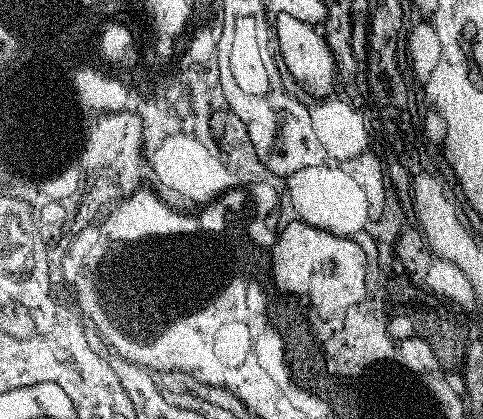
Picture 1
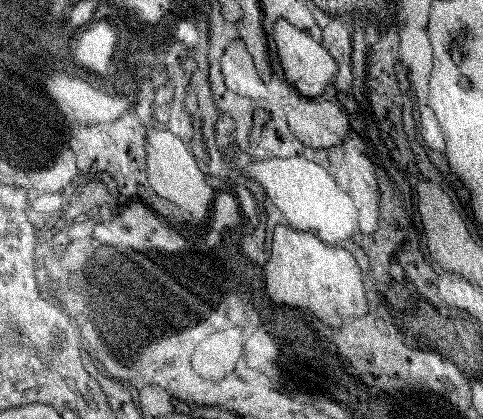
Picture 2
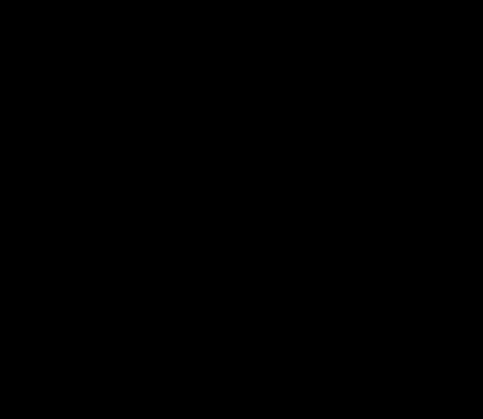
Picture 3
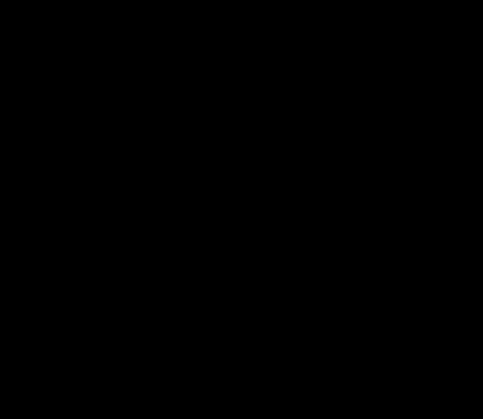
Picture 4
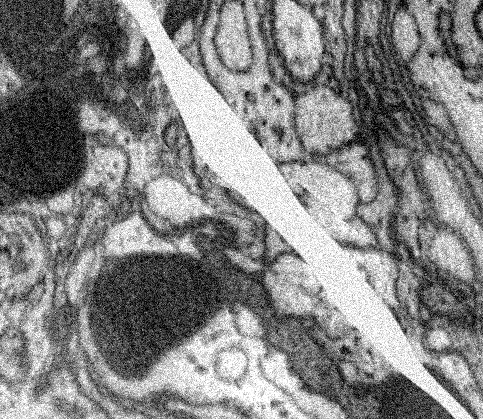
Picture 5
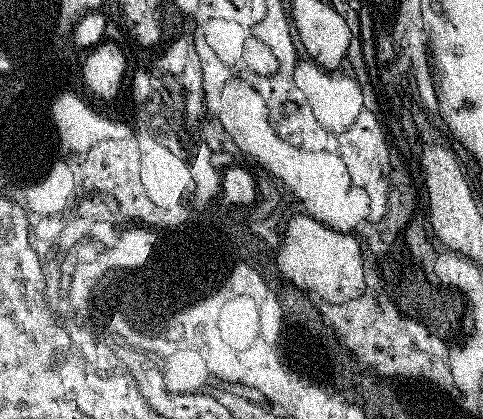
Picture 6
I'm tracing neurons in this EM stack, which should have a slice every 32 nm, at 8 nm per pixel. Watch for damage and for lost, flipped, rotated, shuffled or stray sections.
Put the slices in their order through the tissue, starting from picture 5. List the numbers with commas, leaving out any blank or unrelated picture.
5, 1, 2, 6

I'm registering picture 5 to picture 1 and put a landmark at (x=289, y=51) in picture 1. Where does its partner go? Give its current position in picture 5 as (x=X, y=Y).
(x=285, y=30)

